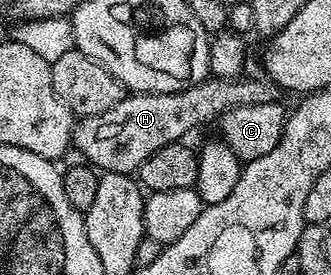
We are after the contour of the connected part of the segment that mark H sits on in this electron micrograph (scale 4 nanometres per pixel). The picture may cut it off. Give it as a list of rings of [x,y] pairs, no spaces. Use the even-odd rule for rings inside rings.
[[[241,76],[235,80],[231,78],[204,79],[199,86],[191,86],[173,94],[137,94],[129,93],[121,102],[114,104],[114,108],[106,108],[106,112],[98,112],[98,116],[80,118],[72,127],[72,146],[81,154],[85,163],[91,164],[97,171],[109,174],[132,174],[139,171],[146,156],[154,156],[158,148],[166,148],[166,144],[174,144],[187,139],[191,130],[199,128],[203,122],[215,123],[221,114],[234,108],[242,108],[248,104],[266,104],[273,101],[274,86],[271,81],[260,78]]]

